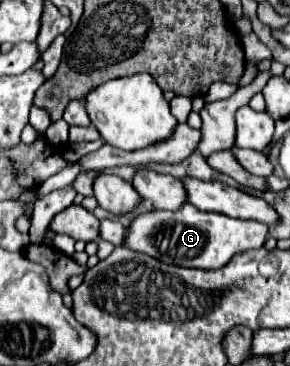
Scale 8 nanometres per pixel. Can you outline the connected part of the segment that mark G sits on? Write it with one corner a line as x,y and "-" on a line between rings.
185,203
177,211
153,209
149,213
137,215
127,227
123,245
137,253
157,257
167,265
221,269
235,253
263,247
265,239
267,239
267,225
261,221
235,219
221,213
207,213
195,209
191,203

